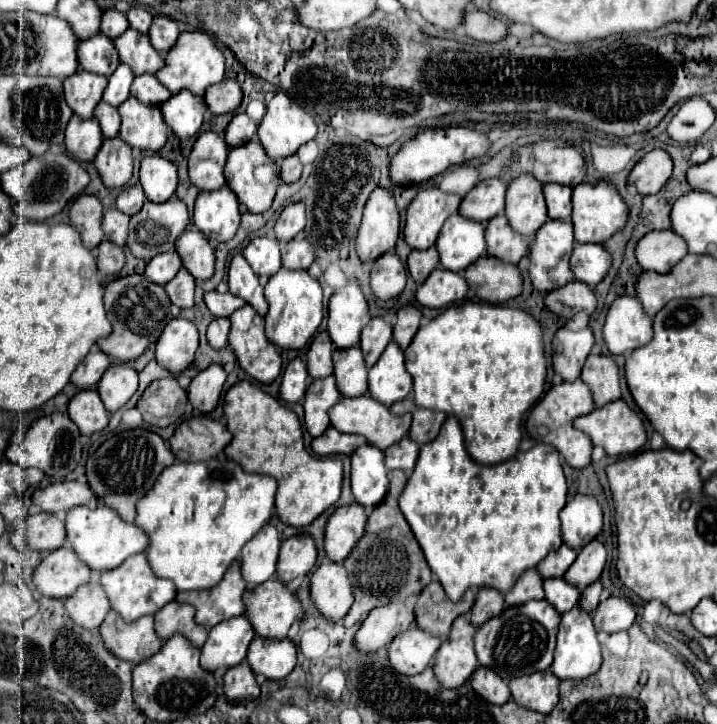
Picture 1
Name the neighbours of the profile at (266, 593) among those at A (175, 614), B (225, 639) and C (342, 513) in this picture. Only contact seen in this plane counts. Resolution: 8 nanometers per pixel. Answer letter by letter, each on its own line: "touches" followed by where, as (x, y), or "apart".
A: apart
B: touches (250, 623)
C: apart

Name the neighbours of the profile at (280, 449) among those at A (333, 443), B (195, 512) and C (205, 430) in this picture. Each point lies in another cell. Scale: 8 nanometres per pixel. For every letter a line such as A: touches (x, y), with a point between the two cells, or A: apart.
A: touches (327, 456)
B: touches (257, 473)
C: touches (230, 433)

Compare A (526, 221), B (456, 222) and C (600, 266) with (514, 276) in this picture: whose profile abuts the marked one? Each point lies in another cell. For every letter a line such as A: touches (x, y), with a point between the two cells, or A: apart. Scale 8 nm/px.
A: apart
B: touches (474, 262)
C: apart

